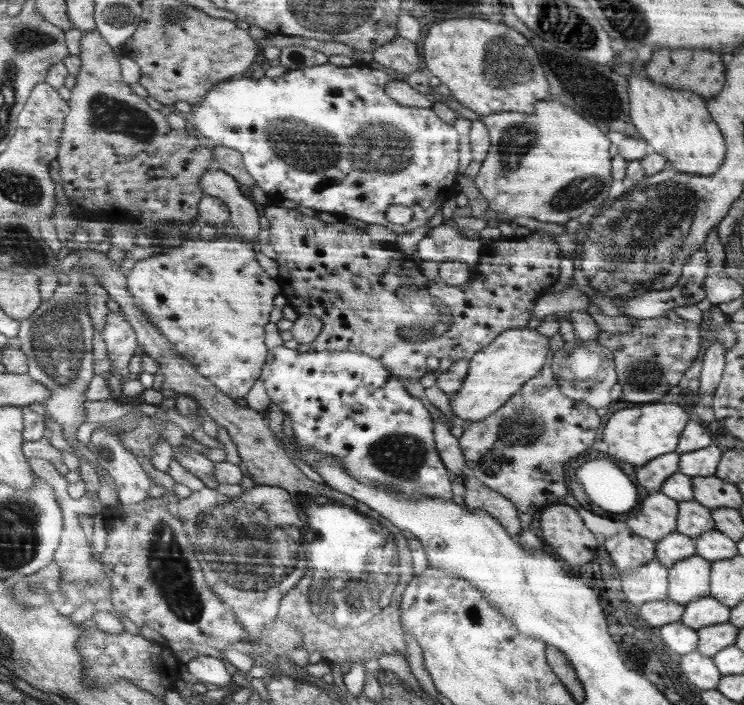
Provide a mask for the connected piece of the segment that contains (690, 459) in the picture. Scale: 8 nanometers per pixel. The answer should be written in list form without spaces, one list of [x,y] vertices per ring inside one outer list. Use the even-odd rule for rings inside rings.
[[[711,445],[699,451],[680,453],[678,471],[689,477],[714,475],[719,468],[722,456],[723,453],[716,445]]]

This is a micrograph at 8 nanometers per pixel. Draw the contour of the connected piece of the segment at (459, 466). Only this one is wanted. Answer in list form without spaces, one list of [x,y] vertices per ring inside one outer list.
[[[439,419],[435,420],[436,448],[439,448],[440,456],[444,464],[452,472],[454,478],[463,478],[466,473],[466,460],[460,450],[459,442],[450,428]]]

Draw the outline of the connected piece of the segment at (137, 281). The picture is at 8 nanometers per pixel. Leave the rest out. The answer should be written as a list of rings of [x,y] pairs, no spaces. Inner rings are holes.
[[[217,236],[202,240],[189,238],[167,254],[138,261],[126,272],[126,286],[136,305],[150,317],[152,324],[172,341],[174,349],[188,360],[202,376],[226,396],[244,399],[260,377],[268,348],[264,344],[265,326],[272,311],[272,300],[280,290],[269,274],[256,261],[257,249],[246,241]]]

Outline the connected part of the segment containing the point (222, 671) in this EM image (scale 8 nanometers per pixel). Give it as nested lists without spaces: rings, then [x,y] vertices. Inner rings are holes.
[[[200,656],[187,664],[189,673],[192,673],[199,682],[209,687],[221,688],[224,685],[233,685],[231,680],[232,669],[226,661],[214,656]]]

